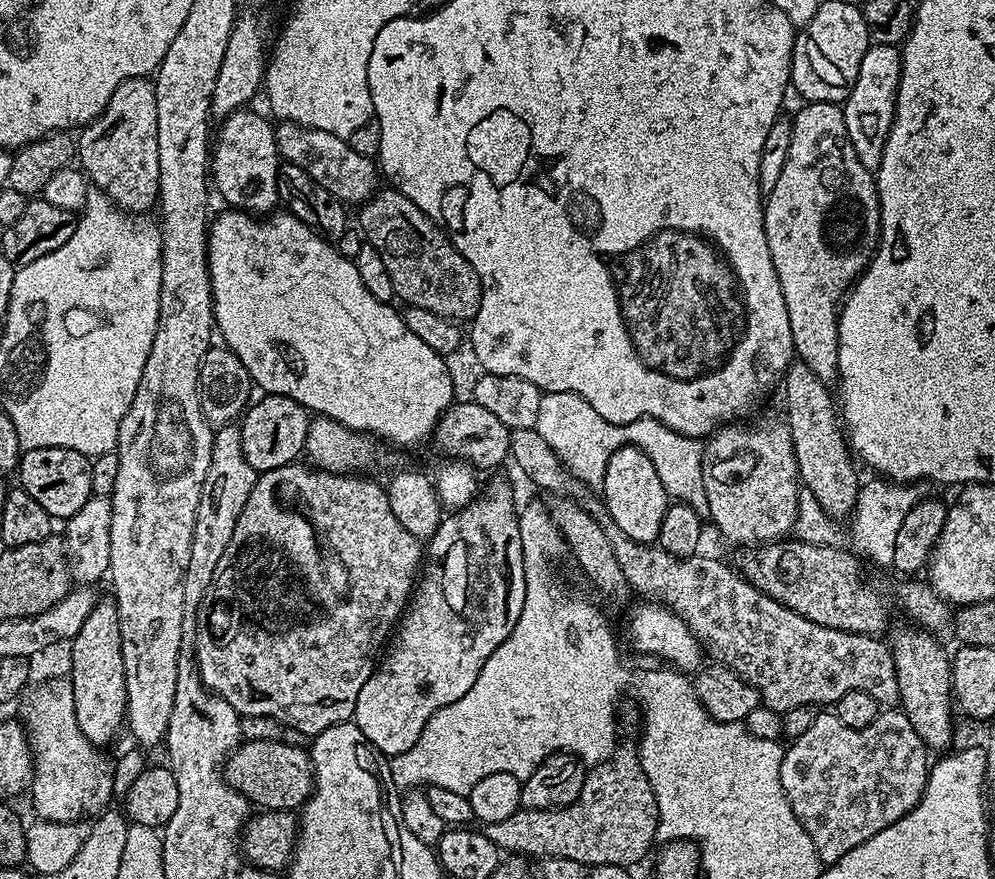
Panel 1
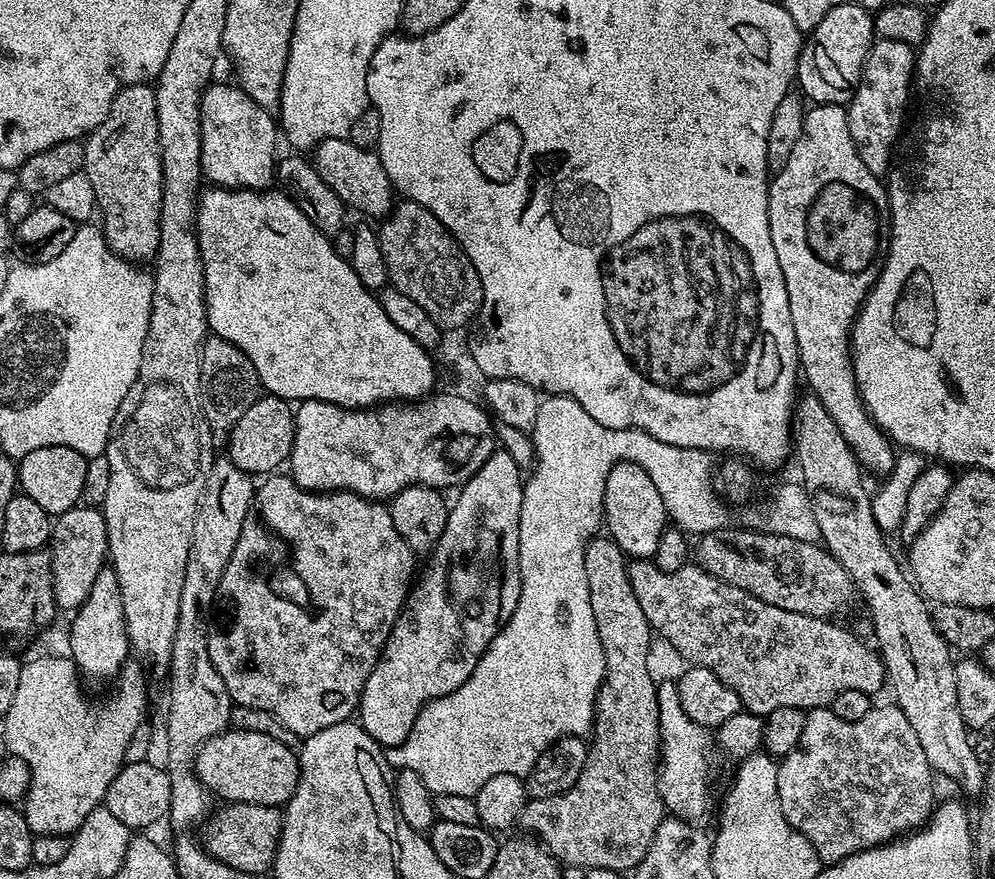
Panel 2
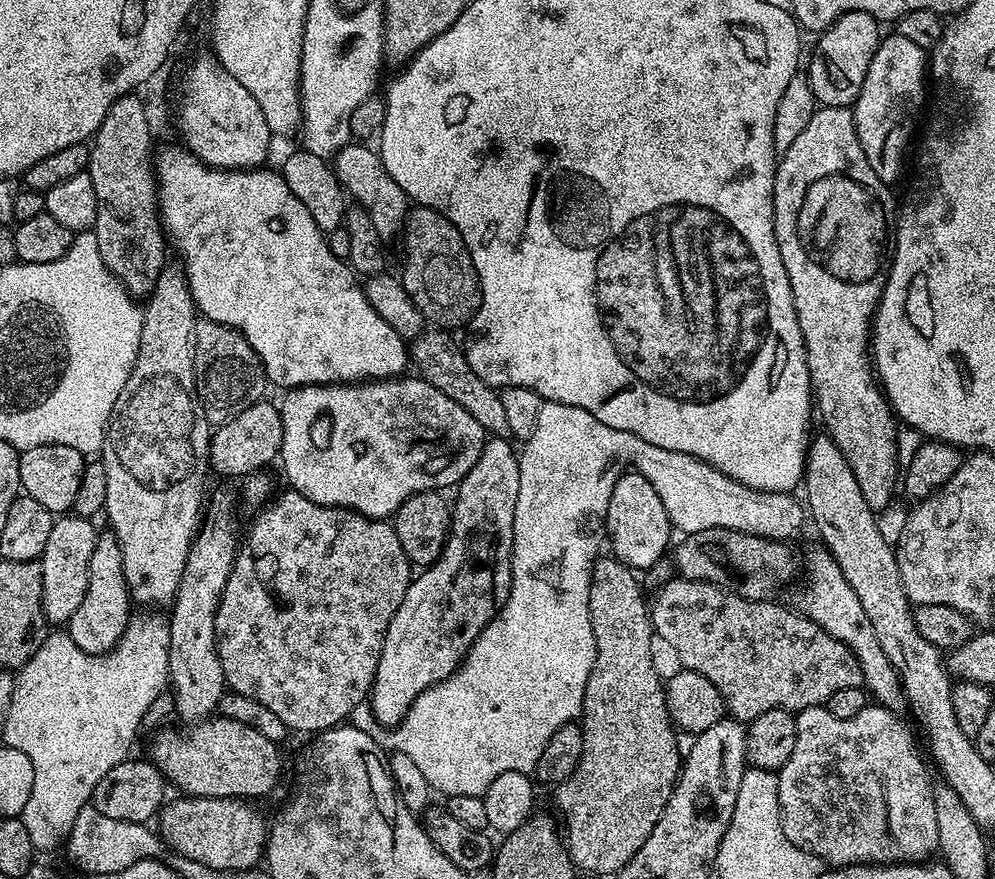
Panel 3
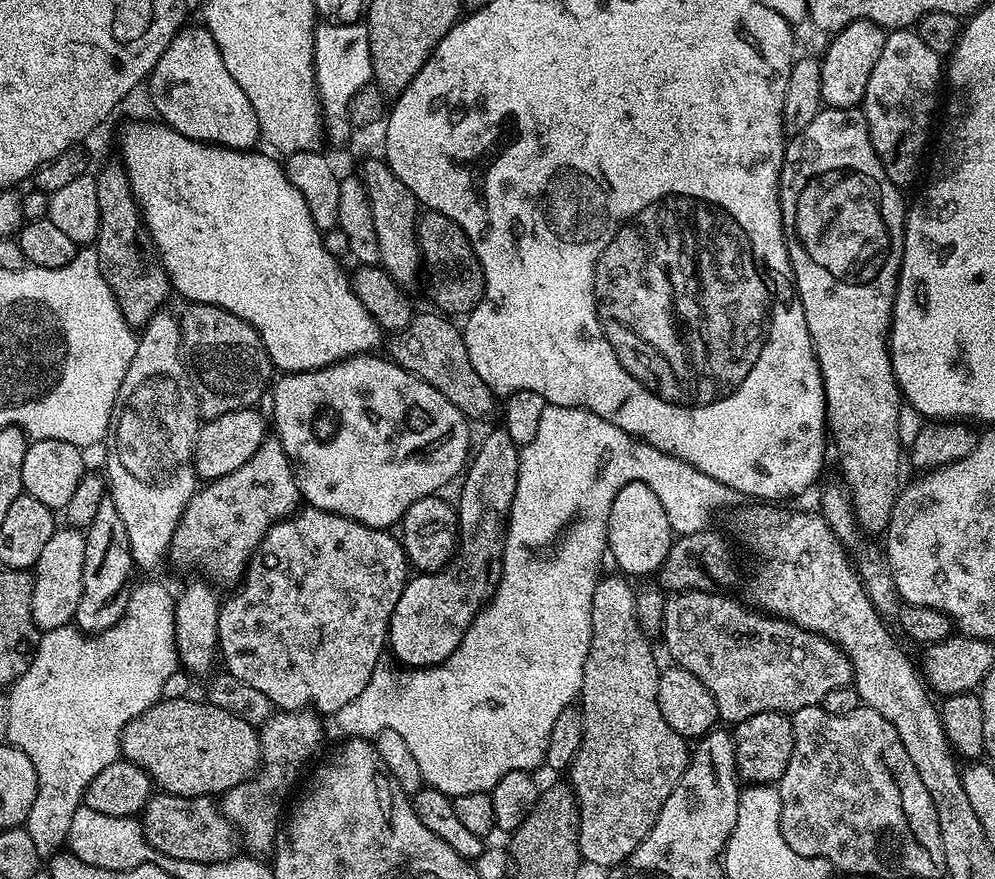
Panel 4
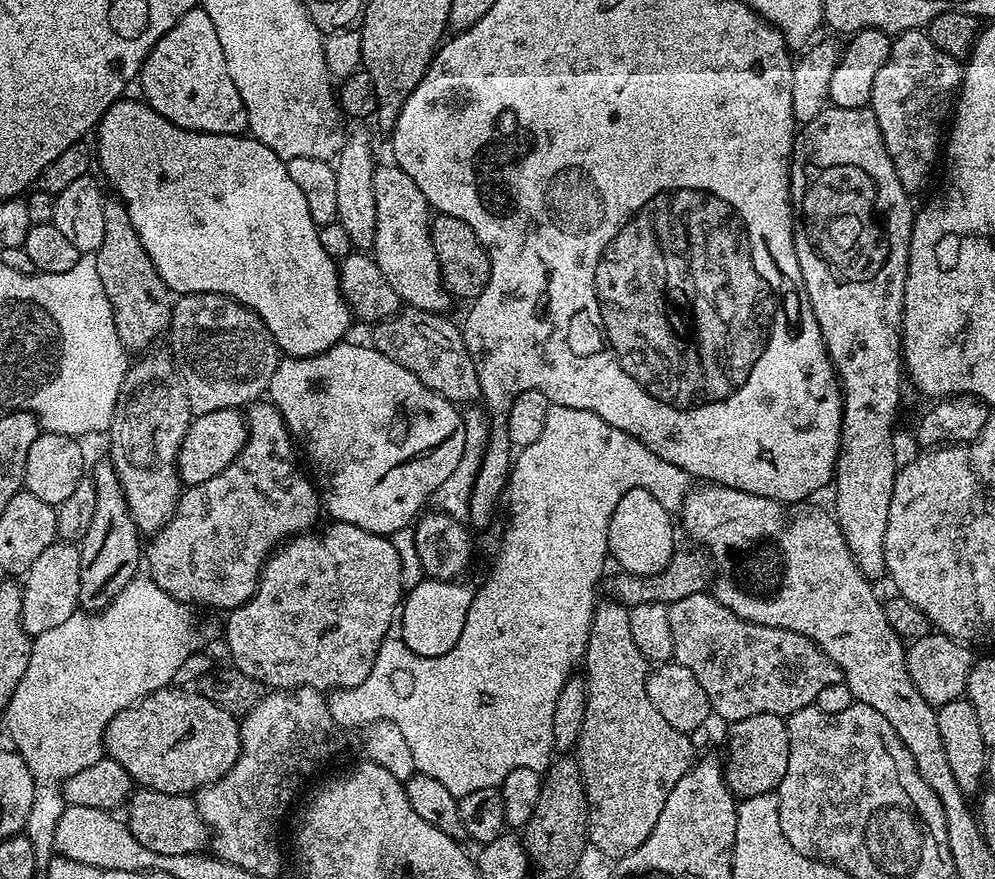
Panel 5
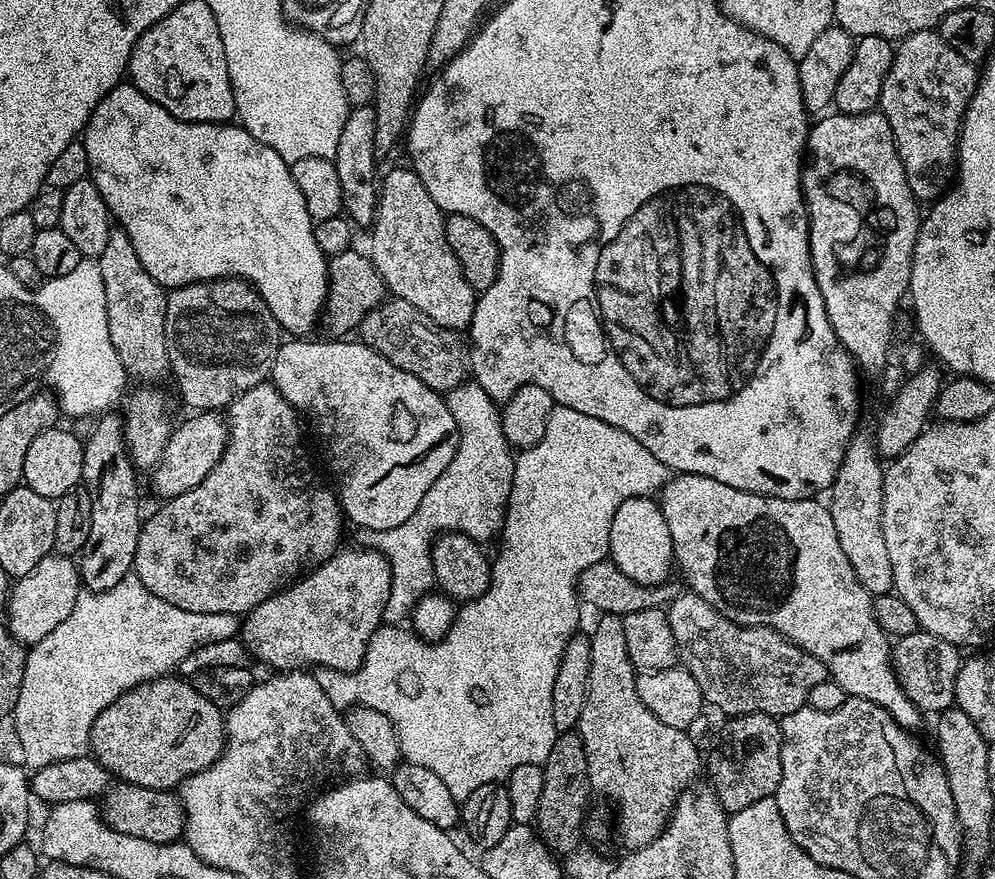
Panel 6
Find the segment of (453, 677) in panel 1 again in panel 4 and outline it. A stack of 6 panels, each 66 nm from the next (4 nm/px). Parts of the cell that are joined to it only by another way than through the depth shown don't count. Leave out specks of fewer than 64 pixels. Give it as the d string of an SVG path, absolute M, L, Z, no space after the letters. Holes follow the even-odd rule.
M496 426L493 432L485 434L481 444L479 441L475 445L462 476L464 485L460 488L458 503L456 554L442 570L413 575L402 590L402 598L398 598L398 606L394 606L394 614L390 618L387 647L401 660L399 663L405 669L432 668L450 658L450 654L458 650L480 609L495 594L504 573L504 538L508 534L508 511L514 502L514 490L518 490L519 465L520 448L503 426Z

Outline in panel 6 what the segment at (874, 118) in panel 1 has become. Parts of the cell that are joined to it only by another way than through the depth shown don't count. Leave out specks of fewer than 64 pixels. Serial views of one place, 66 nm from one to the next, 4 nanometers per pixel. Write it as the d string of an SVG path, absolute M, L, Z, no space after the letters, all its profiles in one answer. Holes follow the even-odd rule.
M922 30L895 45L892 65L882 82L878 108L886 122L890 122L910 190L917 201L935 201L953 183L960 123L964 121L970 98L976 93L977 83L977 65L946 46L939 31Z

